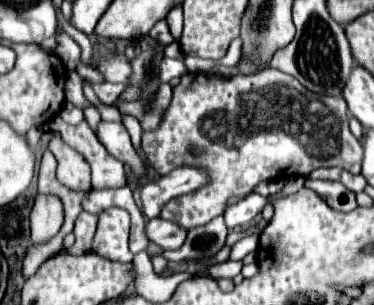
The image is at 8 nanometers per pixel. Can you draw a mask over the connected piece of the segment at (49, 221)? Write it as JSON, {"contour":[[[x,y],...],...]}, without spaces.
{"contour":[[[38,195],[30,213],[30,229],[32,229],[32,243],[42,245],[48,243],[62,225],[64,211],[62,203],[54,195]]]}

